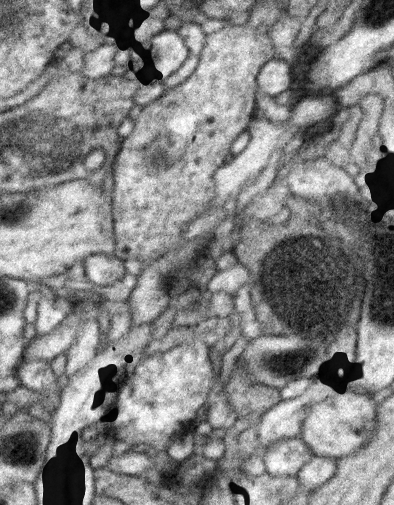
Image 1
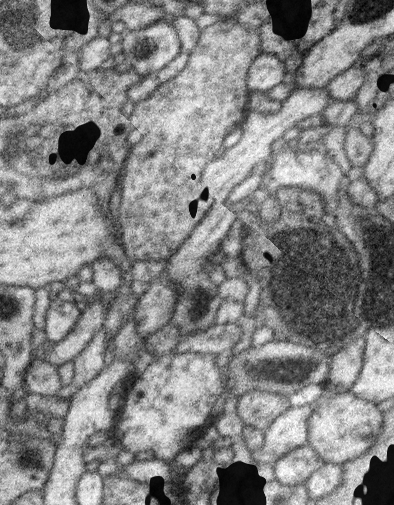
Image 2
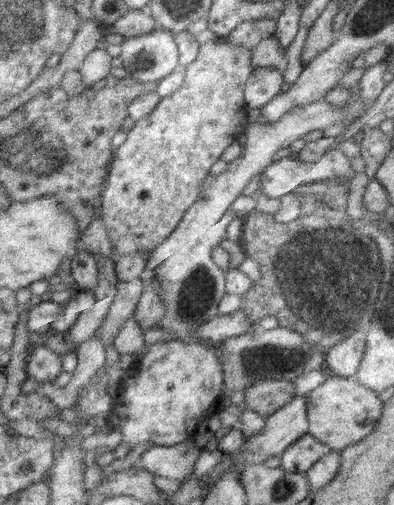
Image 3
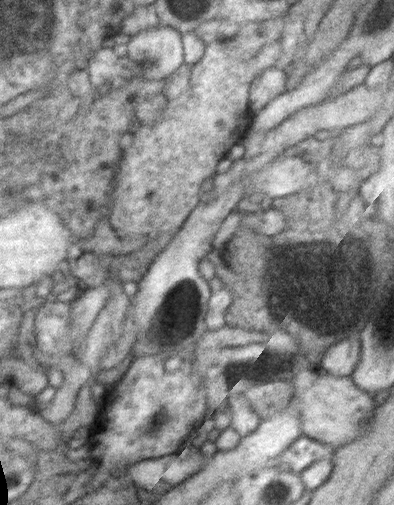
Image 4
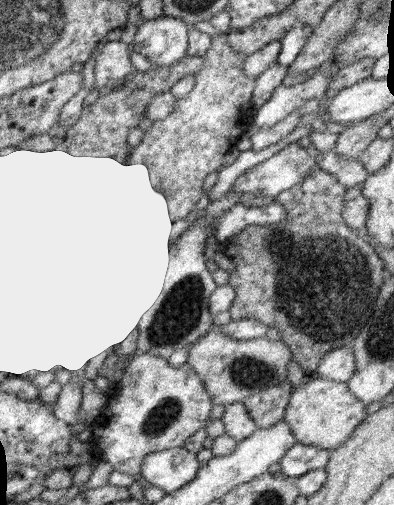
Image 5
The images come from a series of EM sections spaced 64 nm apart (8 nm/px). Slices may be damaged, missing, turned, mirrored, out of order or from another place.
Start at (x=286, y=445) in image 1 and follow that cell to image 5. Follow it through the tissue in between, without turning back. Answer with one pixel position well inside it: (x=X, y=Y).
(x=301, y=459)

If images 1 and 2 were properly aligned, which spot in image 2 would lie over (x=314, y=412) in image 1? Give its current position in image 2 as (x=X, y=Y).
(x=322, y=418)

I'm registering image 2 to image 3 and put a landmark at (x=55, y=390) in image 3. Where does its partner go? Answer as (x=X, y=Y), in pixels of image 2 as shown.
(x=53, y=403)

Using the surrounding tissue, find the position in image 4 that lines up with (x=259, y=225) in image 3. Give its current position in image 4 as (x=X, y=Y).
(x=244, y=239)

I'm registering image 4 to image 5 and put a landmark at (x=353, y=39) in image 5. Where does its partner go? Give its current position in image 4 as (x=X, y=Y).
(x=348, y=46)

